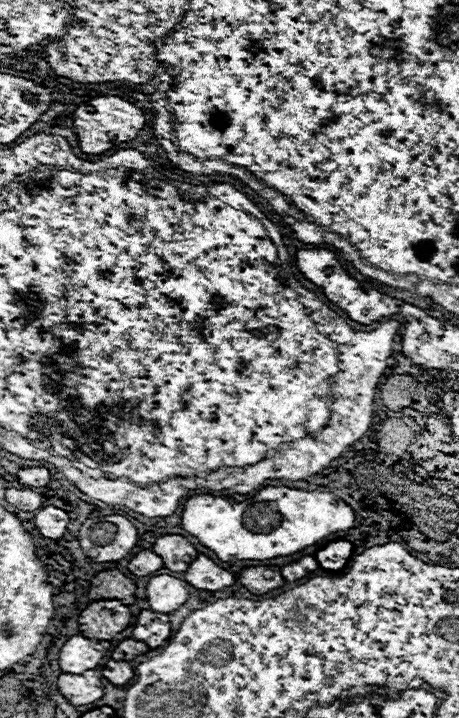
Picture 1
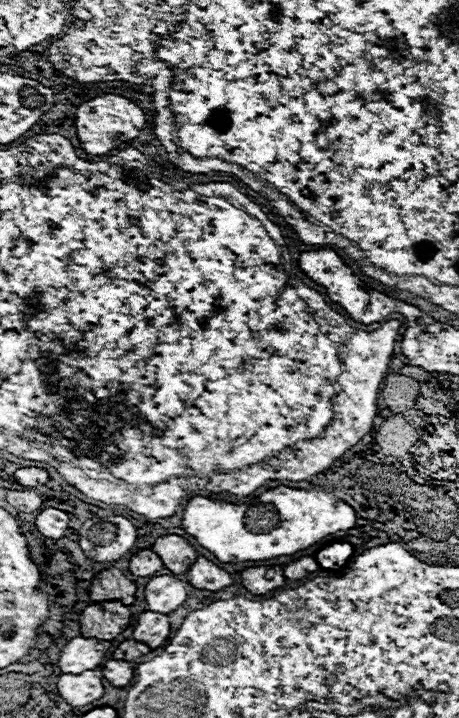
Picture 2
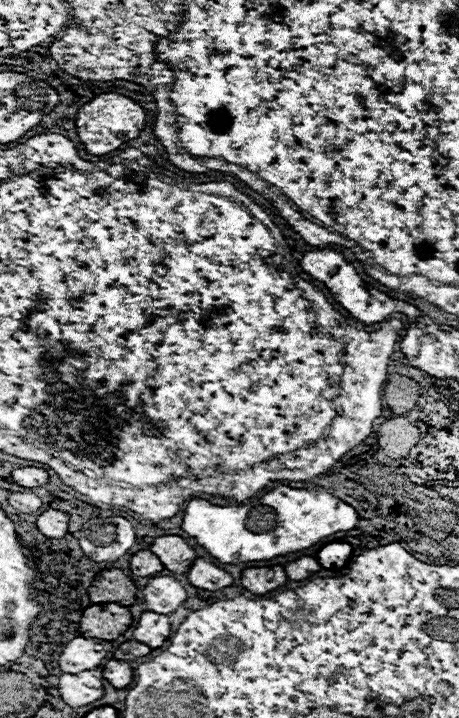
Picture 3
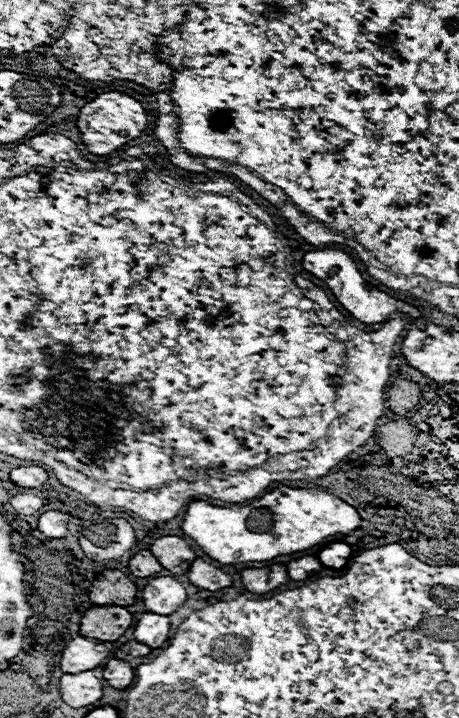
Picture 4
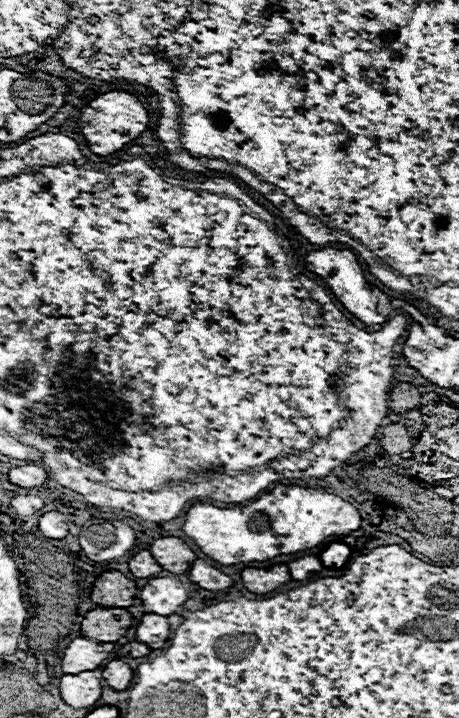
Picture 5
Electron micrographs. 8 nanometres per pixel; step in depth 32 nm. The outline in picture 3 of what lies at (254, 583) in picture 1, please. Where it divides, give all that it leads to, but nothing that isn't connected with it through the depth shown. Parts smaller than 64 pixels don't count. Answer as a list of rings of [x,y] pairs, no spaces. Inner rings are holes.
[[[284,566],[242,570],[242,586],[246,590],[250,590],[252,594],[266,594],[266,592],[286,584],[286,580],[288,580],[288,576],[284,572]]]

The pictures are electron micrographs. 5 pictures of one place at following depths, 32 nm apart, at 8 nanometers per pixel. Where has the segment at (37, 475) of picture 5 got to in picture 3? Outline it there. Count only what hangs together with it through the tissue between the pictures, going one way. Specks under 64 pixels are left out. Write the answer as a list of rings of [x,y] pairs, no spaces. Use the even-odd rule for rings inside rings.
[[[26,466],[26,468],[16,468],[12,470],[12,482],[16,482],[18,486],[24,488],[36,488],[48,482],[48,472],[44,468],[36,468],[36,466]]]

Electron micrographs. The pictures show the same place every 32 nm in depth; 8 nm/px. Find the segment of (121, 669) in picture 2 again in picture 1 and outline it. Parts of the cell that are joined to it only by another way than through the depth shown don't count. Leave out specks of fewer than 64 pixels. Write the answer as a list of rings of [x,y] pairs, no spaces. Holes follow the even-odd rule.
[[[108,660],[102,668],[102,676],[106,680],[110,680],[114,686],[124,686],[132,680],[134,676],[134,670],[130,666],[130,662],[124,662],[124,660]]]

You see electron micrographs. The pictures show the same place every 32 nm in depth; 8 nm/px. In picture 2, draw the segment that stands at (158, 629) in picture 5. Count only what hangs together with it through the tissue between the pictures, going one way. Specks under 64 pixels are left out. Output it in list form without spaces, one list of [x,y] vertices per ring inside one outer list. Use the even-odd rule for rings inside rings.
[[[142,612],[138,618],[138,624],[134,628],[134,638],[138,642],[148,644],[150,648],[162,646],[170,638],[170,620],[164,614],[158,612]]]

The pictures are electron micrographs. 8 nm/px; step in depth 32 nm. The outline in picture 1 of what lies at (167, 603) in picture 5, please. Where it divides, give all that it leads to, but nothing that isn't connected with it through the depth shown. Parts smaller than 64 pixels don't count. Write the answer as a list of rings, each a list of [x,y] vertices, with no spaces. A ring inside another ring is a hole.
[[[162,574],[162,576],[154,576],[148,582],[146,600],[148,600],[152,612],[170,614],[188,600],[188,592],[186,592],[182,580]]]

